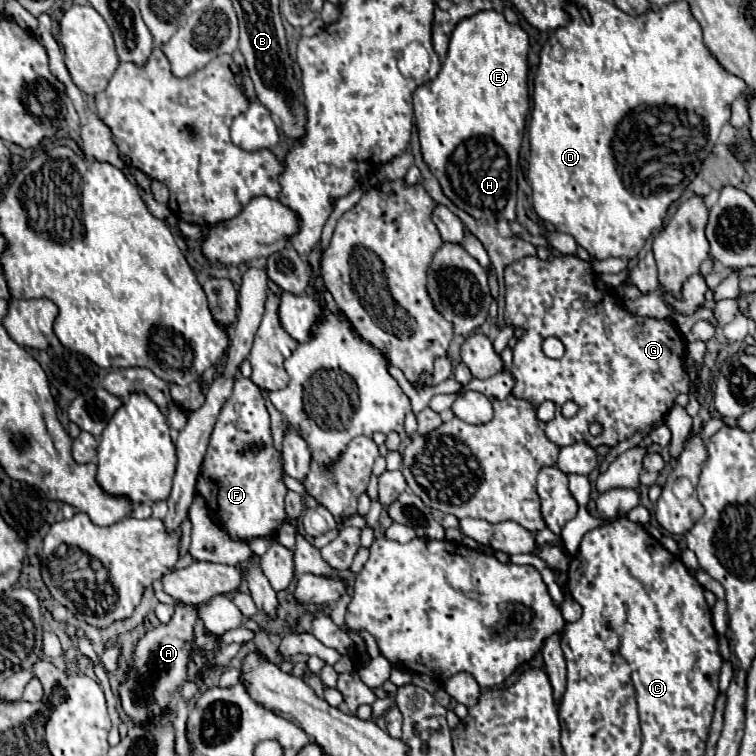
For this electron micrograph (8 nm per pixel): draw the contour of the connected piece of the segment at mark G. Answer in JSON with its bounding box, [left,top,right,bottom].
[506,255,690,447]

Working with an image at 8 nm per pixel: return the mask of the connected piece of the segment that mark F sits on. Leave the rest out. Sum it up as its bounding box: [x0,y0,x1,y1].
[196,375,288,541]

